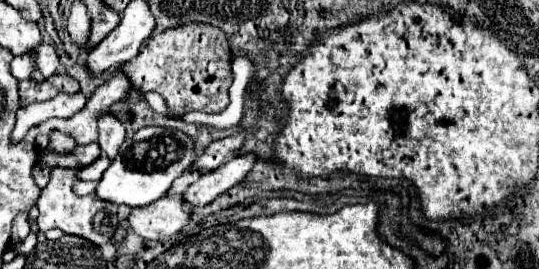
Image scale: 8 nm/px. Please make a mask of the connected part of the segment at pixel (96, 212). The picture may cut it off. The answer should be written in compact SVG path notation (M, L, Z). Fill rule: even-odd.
M69 168L51 170L51 182L47 184L47 188L43 188L43 192L37 200L37 208L41 212L37 218L39 230L45 232L49 228L59 228L65 234L95 242L95 246L107 244L119 224L117 206L111 202L101 202L97 196L75 196L71 186L73 186L73 182L77 182L77 178L75 178L77 172L79 170L69 170Z

